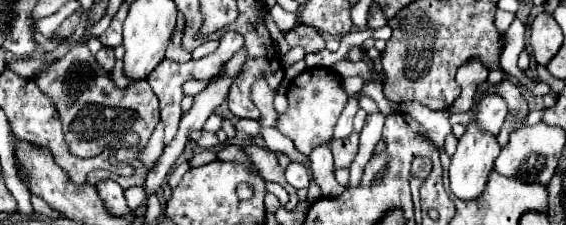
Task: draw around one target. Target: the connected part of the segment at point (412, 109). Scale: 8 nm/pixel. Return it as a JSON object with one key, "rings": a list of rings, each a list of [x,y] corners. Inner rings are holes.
{"rings":[[[401,103],[401,111],[411,115],[413,119],[417,119],[425,131],[429,133],[431,141],[435,143],[437,151],[440,153],[440,160],[443,167],[443,182],[446,188],[449,187],[449,166],[451,158],[445,153],[443,147],[443,139],[451,133],[451,125],[449,125],[449,111],[433,111],[427,107],[421,107],[419,103]]]}

